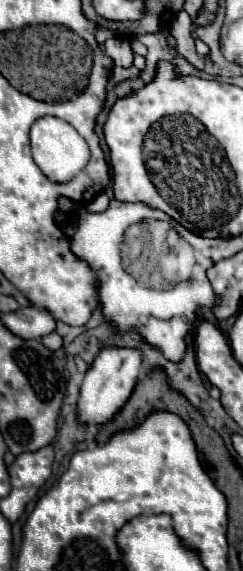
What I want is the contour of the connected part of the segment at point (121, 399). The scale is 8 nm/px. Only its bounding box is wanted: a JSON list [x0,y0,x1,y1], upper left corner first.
[77,347,141,425]

